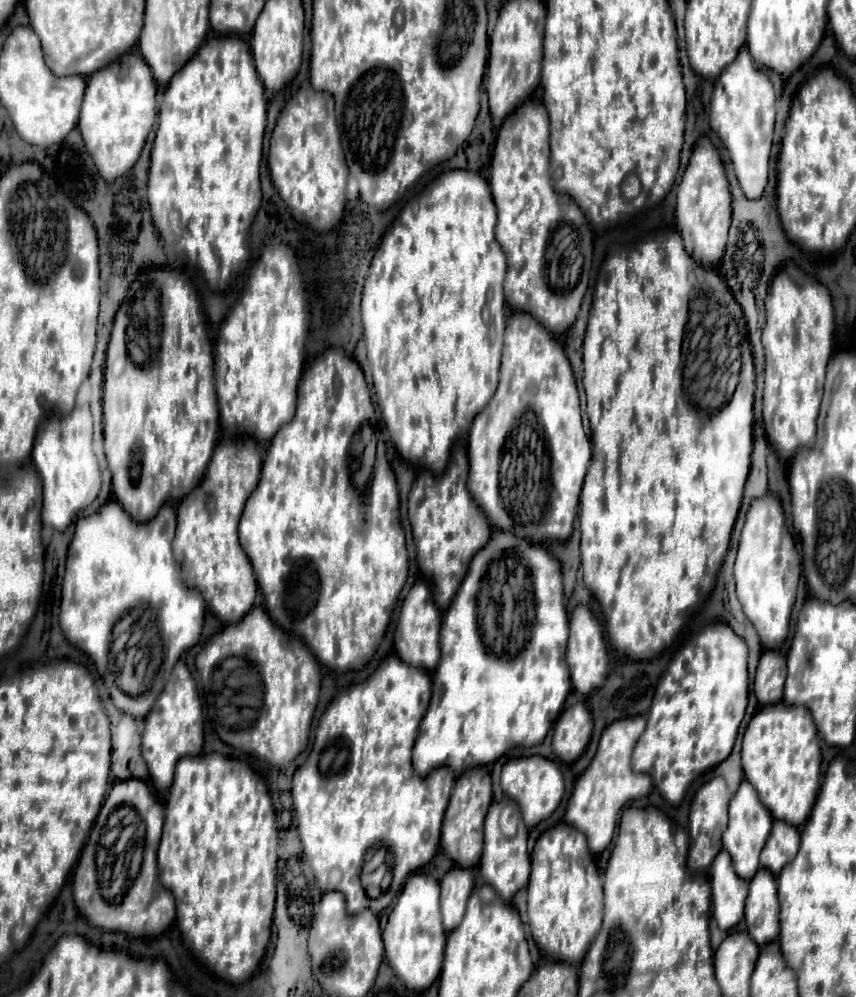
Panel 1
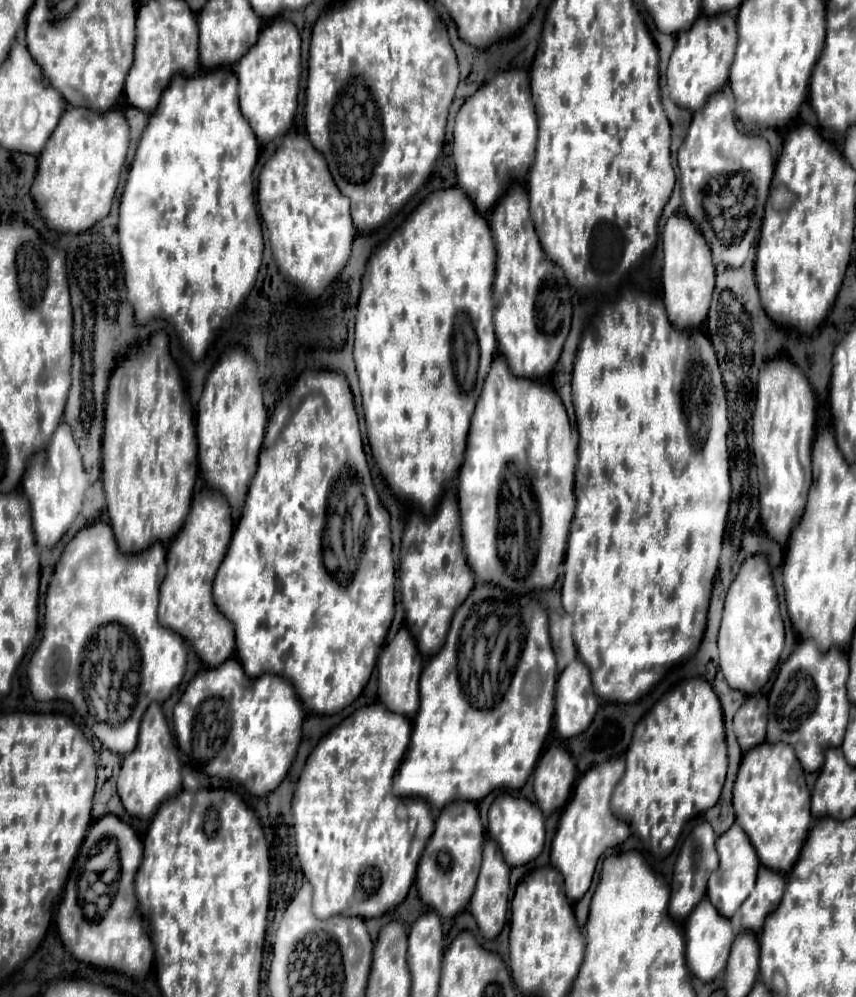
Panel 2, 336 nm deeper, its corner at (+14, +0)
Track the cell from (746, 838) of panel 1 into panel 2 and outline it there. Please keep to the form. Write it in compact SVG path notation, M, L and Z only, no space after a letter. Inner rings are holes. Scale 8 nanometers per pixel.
M737 821L731 825L729 831L719 835L717 853L719 853L719 867L709 877L707 895L709 895L711 903L717 907L717 911L721 915L725 915L727 919L731 919L737 913L737 909L741 907L741 903L747 899L747 895L751 893L751 887L755 885L755 877L757 877L757 869L759 869L757 853L753 851L753 845L749 843L749 837L745 835L745 831L741 831L741 827L737 827Z

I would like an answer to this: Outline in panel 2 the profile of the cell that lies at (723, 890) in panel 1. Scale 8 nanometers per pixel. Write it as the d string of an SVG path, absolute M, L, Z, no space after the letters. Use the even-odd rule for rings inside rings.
M705 897L691 911L687 925L685 925L685 937L687 937L687 965L689 965L689 969L701 981L715 979L717 973L725 969L729 949L731 949L731 943L735 939L735 931L733 931L731 921L725 919L723 915L717 915L717 911L713 911L713 903L709 903L709 899Z

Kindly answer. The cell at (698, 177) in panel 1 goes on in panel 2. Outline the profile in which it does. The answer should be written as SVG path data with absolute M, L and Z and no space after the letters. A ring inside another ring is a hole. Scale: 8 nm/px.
M673 213L663 229L663 249L663 301L667 315L679 329L697 327L707 317L715 285L715 265L709 245L701 239L701 231L697 231L683 213Z

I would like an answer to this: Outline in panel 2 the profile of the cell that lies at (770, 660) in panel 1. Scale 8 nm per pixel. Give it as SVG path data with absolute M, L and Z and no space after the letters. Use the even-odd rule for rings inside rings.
M749 695L745 703L739 707L733 719L733 727L737 733L737 741L741 751L759 745L765 741L767 727L767 697L765 695Z

